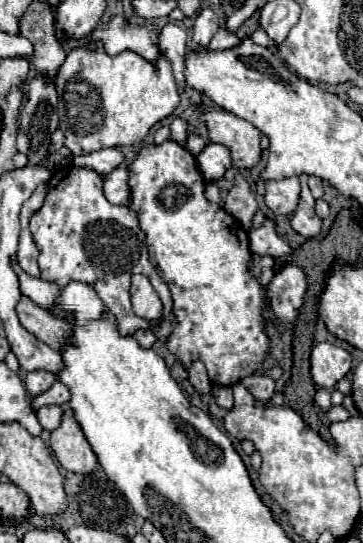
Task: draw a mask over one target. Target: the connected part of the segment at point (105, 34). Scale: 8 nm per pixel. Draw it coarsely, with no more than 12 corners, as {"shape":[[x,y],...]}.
{"shape":[[111,16],[103,28],[73,38],[55,30],[63,50],[87,48],[115,56],[137,52],[157,64],[161,56],[157,24],[133,24]]}

